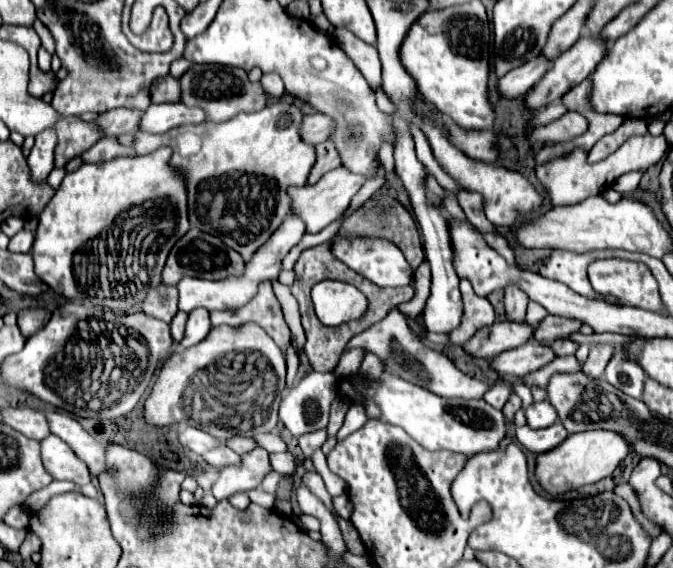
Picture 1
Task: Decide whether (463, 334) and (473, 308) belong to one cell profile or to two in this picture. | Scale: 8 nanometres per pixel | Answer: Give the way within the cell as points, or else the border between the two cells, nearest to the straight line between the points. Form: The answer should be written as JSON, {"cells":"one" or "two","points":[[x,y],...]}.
{"cells":"one","points":[[469,321]]}

